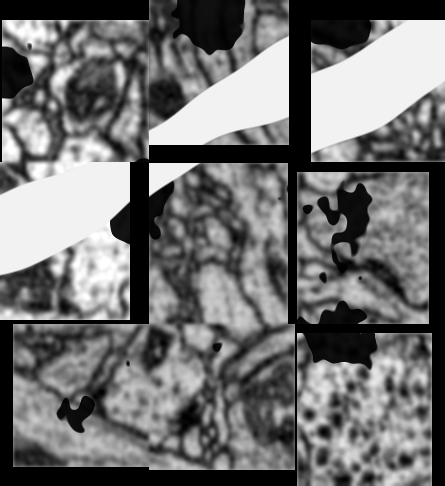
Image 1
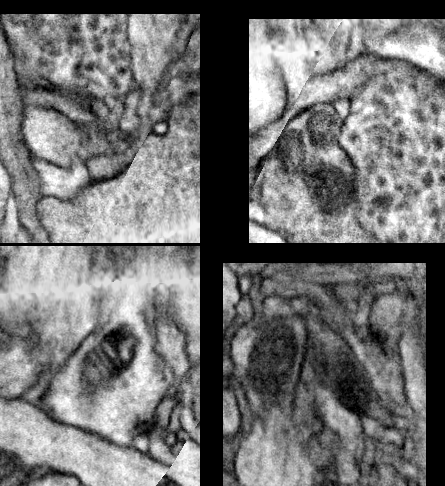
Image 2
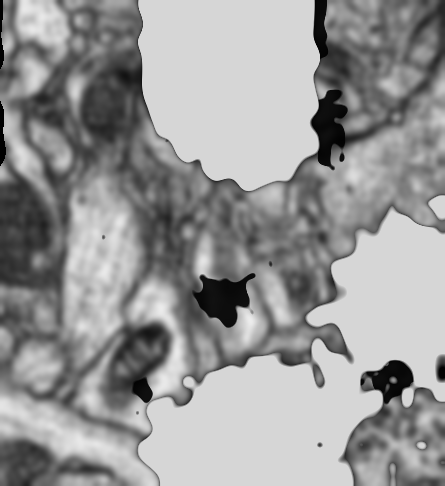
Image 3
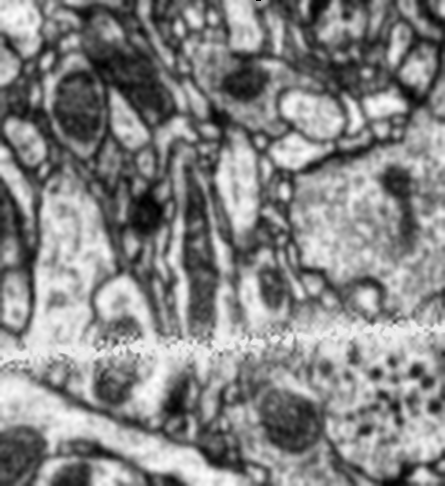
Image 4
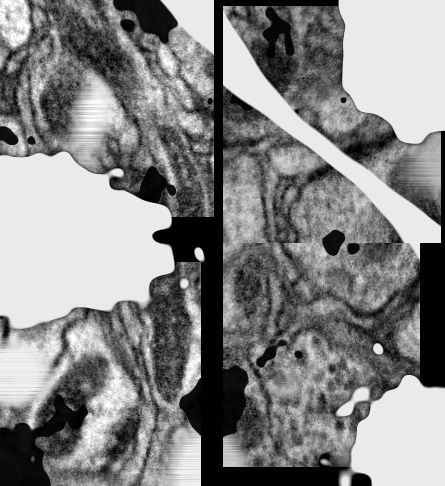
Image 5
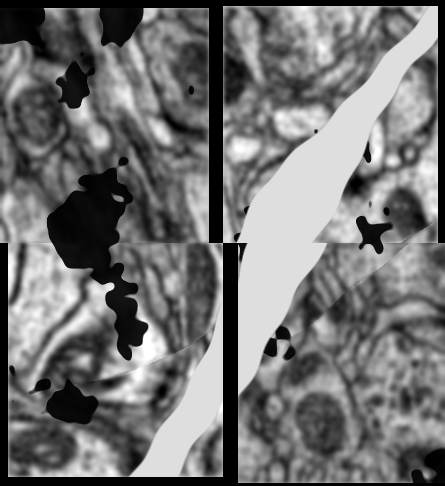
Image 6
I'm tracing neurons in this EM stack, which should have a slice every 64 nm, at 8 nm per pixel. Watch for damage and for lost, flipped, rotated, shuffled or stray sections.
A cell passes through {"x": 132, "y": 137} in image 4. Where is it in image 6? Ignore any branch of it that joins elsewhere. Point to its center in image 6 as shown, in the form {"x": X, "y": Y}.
{"x": 80, "y": 114}

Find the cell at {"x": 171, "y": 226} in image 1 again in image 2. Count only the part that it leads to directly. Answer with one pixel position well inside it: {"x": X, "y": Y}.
{"x": 348, "y": 467}

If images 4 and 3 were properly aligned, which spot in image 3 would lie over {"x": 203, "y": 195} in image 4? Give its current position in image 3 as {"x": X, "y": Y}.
{"x": 230, "y": 206}

